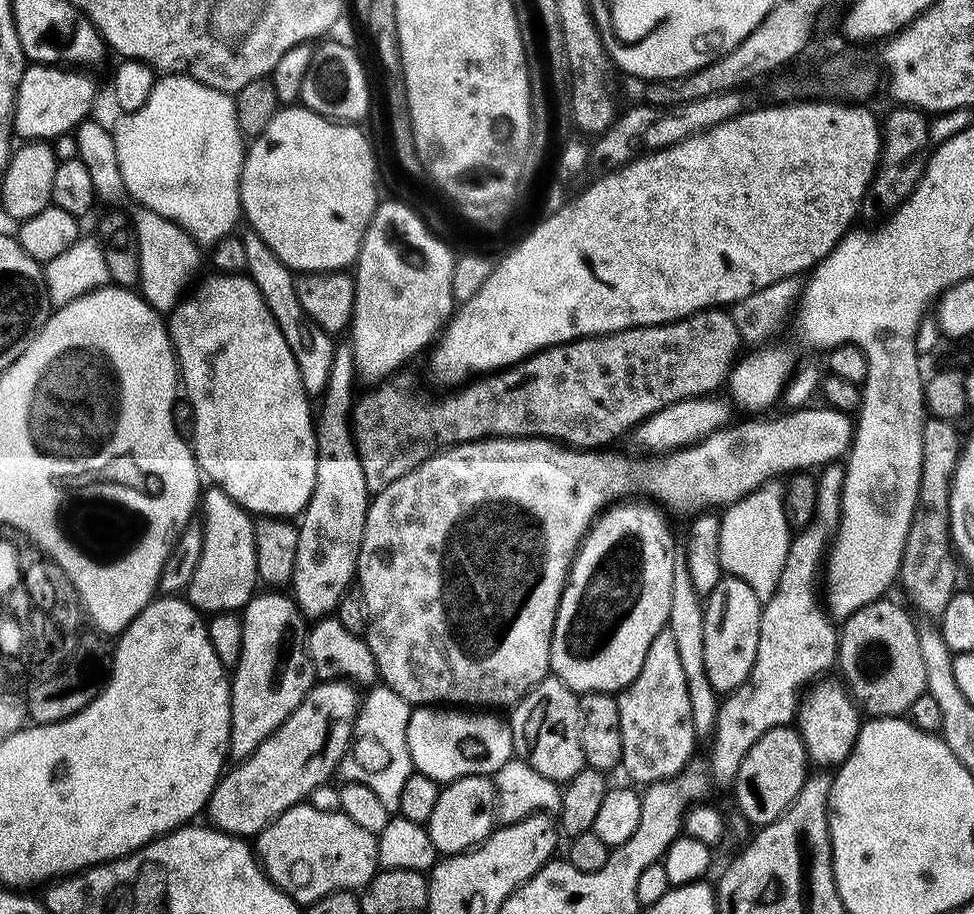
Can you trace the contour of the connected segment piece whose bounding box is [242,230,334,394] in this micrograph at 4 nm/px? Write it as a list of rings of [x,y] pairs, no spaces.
[[[251,230],[245,232],[242,239],[246,246],[246,274],[258,286],[274,322],[278,322],[294,358],[298,362],[304,391],[309,394],[323,393],[324,389],[328,387],[328,375],[332,369],[333,337],[305,317],[302,304],[298,302],[296,276],[293,269],[287,268],[276,257],[274,250],[270,250],[270,246],[266,246],[266,242],[257,232]]]

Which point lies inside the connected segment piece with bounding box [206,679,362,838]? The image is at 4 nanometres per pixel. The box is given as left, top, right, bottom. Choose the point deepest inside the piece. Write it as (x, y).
(303, 753)

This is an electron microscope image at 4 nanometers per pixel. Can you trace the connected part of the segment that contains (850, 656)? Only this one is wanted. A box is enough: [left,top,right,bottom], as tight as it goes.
[838,598,928,718]

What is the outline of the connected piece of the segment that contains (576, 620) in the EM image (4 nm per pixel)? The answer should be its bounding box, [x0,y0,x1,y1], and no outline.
[550,498,678,694]

